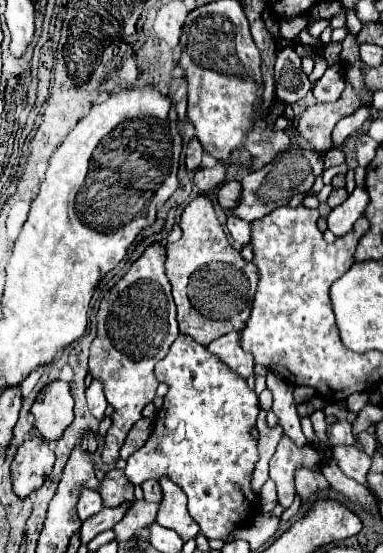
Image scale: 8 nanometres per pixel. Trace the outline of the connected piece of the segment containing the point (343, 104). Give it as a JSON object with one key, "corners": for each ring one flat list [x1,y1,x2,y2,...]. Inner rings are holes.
{"corners":[[346,81,346,89,342,91,342,97,334,103,316,103,312,107,306,107,302,113,296,133,310,143,310,147,318,153,326,153,334,147,332,143,332,129,336,123,348,115,352,115,356,109,362,107,362,99,358,93,354,93,354,87]]}

